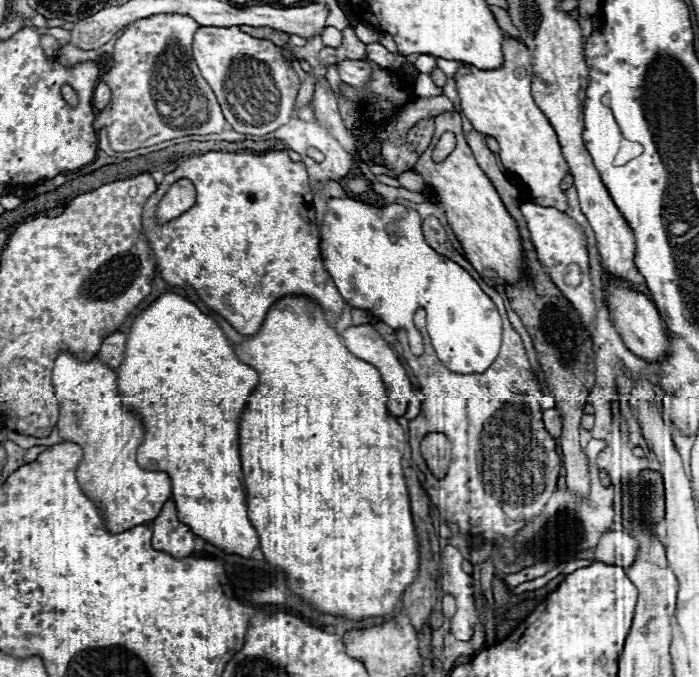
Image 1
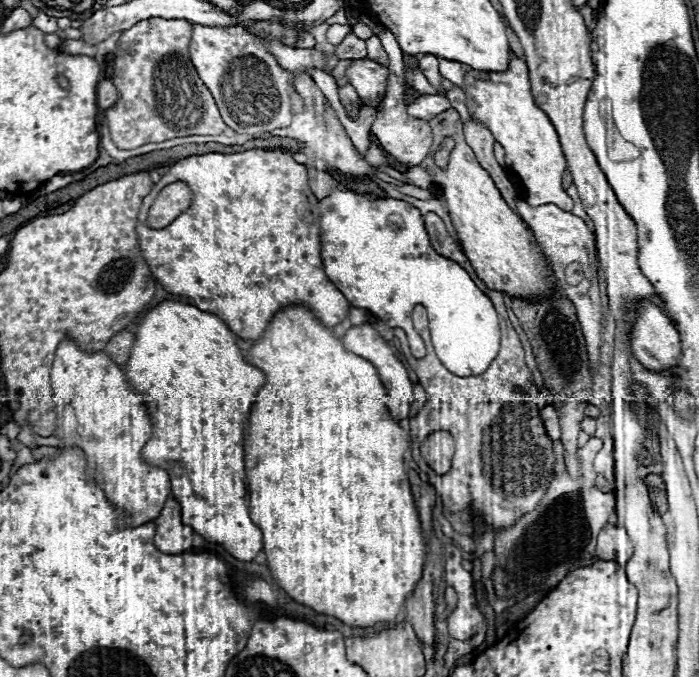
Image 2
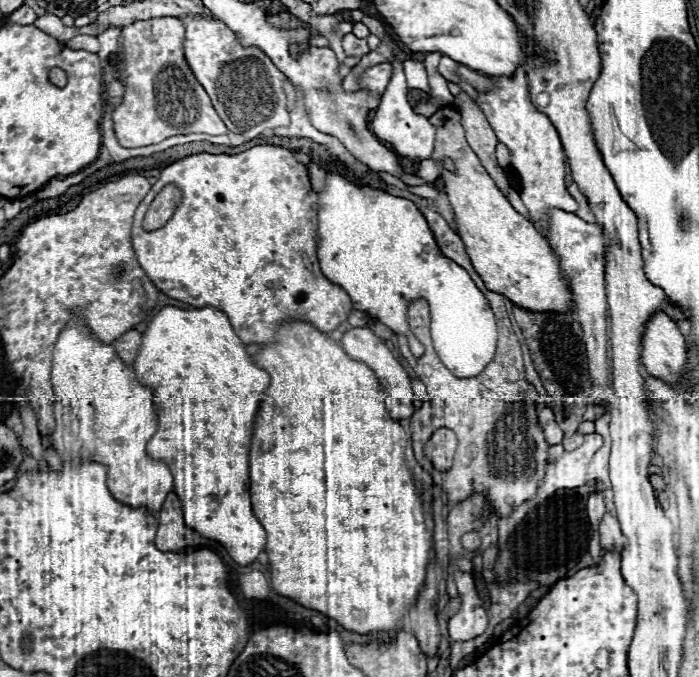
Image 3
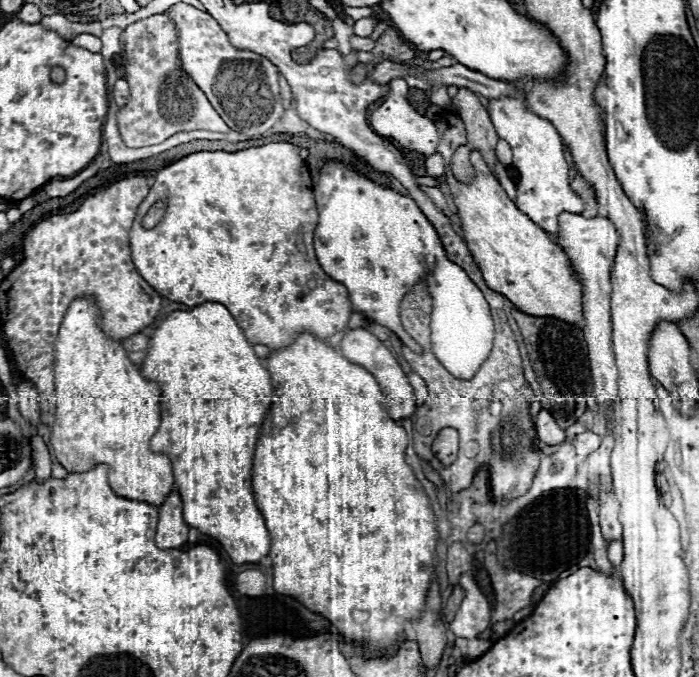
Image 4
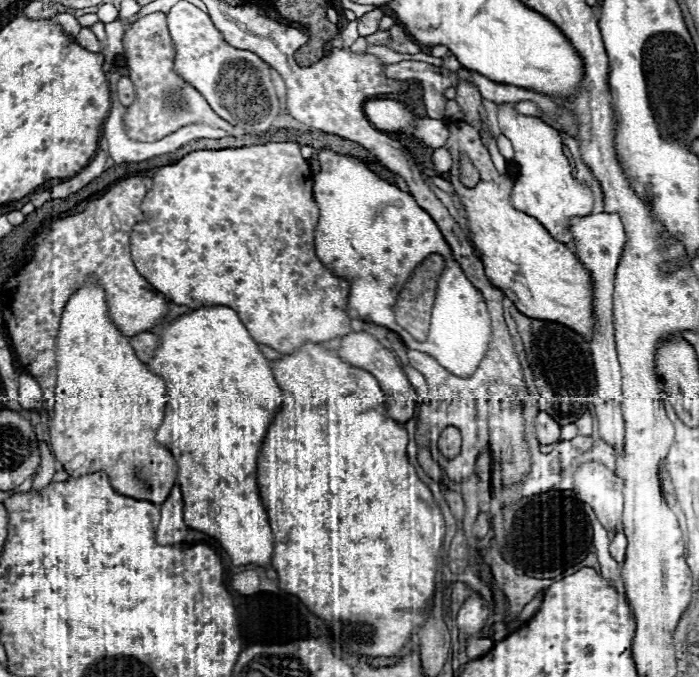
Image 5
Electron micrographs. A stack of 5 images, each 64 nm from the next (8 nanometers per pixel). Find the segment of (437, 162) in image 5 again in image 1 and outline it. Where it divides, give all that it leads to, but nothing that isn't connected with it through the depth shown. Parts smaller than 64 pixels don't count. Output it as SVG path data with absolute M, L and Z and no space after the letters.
M412 170L404 172L404 174L398 178L398 182L400 182L400 188L406 188L406 190L410 190L410 192L424 192L424 188L426 188L424 180L422 180L416 172L412 172Z

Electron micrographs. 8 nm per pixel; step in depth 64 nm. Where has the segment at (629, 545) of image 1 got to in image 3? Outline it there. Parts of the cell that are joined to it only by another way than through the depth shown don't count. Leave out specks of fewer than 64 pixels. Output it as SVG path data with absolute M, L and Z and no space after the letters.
M606 514L600 522L600 546L604 552L610 552L610 550L616 550L616 552L624 552L626 550L626 544L628 540L624 538L624 534L620 532L620 524L614 516Z

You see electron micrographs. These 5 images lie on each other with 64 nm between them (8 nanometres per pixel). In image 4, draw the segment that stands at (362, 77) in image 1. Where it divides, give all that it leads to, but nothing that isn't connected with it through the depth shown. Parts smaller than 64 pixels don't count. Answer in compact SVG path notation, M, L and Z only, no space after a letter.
M384 60L384 62L376 64L376 68L374 68L374 72L370 74L370 78L372 78L372 82L376 82L376 84L388 84L390 80L394 80L394 78L398 78L398 76L406 76L406 74L408 74L408 68L406 68L404 64L394 64L394 62Z

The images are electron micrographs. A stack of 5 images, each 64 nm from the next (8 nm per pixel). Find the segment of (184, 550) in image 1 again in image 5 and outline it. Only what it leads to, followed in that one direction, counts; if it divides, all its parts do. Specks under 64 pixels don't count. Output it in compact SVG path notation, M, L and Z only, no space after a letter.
M178 484L172 488L160 512L162 512L162 518L156 530L156 542L160 546L174 546L174 544L184 542L190 528L182 520L182 494L180 494Z

